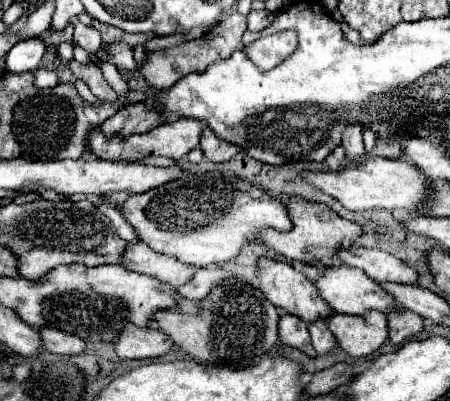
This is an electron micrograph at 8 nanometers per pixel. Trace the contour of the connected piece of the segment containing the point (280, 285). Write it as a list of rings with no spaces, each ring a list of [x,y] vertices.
[[[259,259],[259,289],[265,293],[265,297],[281,309],[281,313],[295,315],[303,319],[305,323],[315,323],[317,319],[325,319],[331,315],[329,303],[325,303],[315,287],[313,281],[309,281],[303,273],[299,273],[295,267],[281,263],[281,261],[271,261],[271,259]]]

